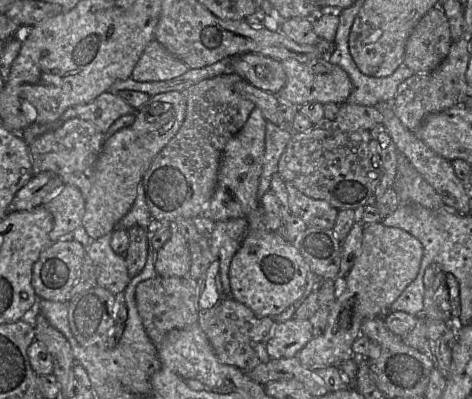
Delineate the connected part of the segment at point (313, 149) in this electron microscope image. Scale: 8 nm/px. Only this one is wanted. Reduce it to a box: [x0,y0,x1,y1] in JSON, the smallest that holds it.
[277,127,379,210]

